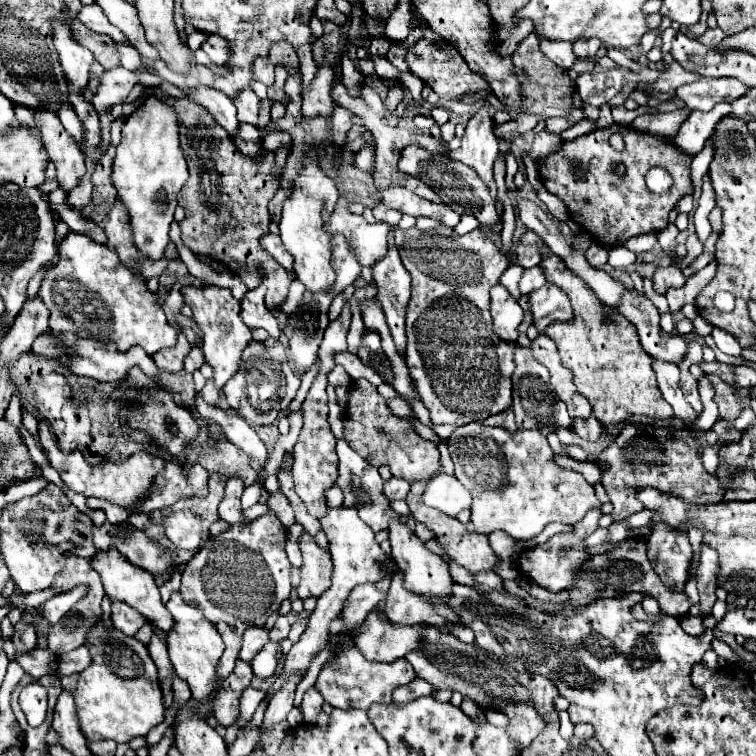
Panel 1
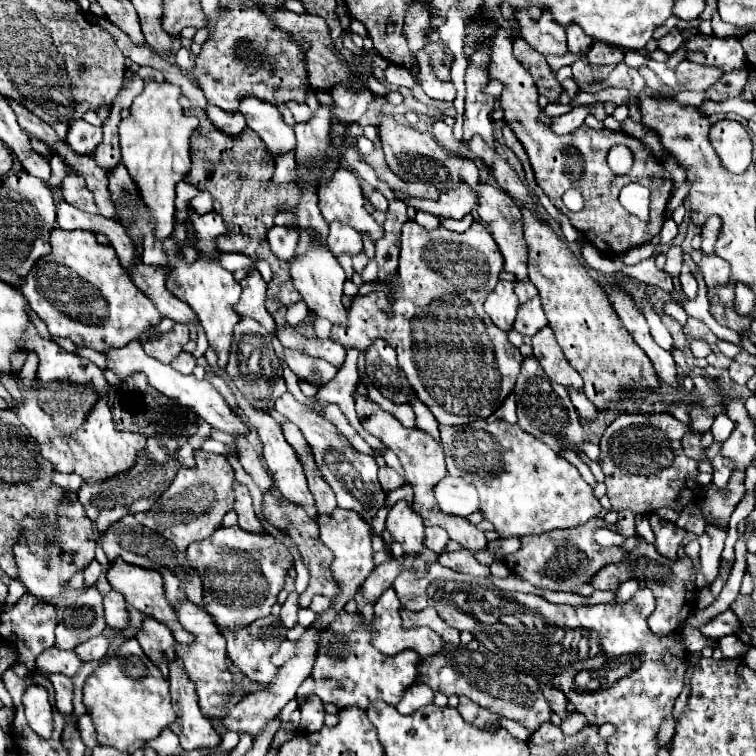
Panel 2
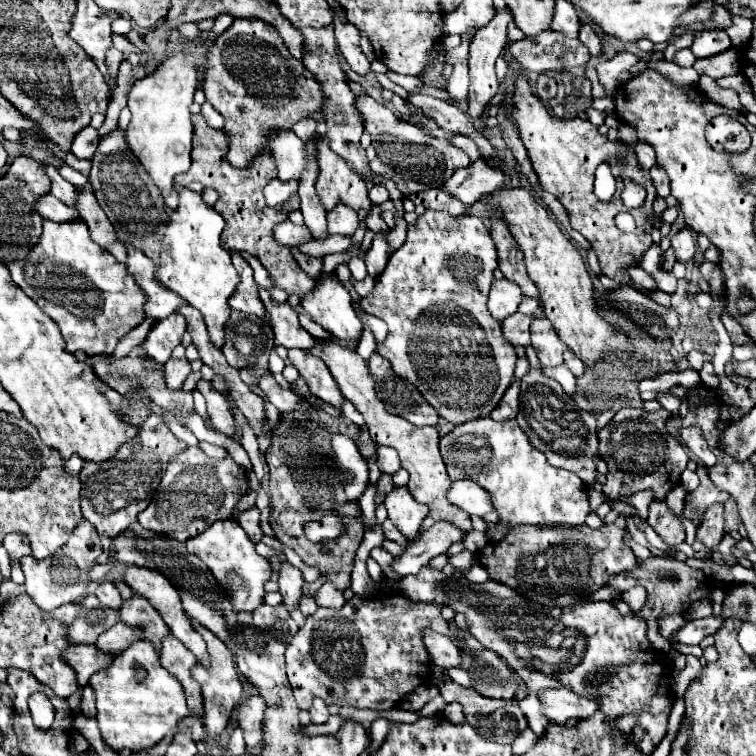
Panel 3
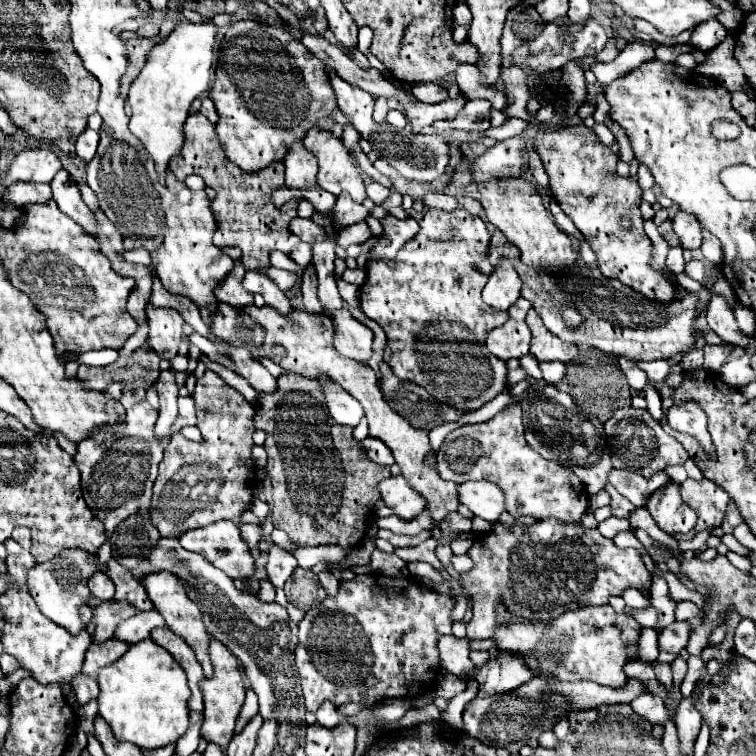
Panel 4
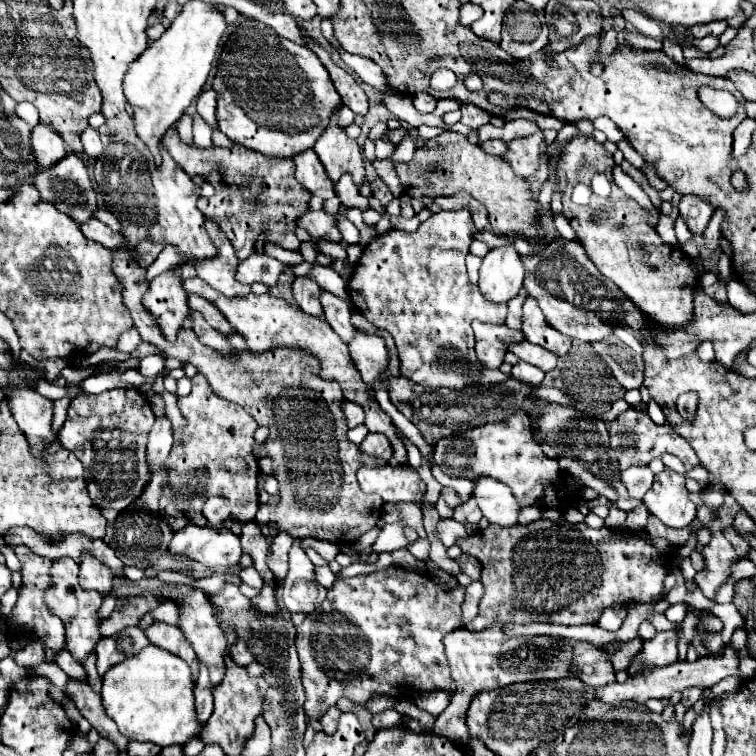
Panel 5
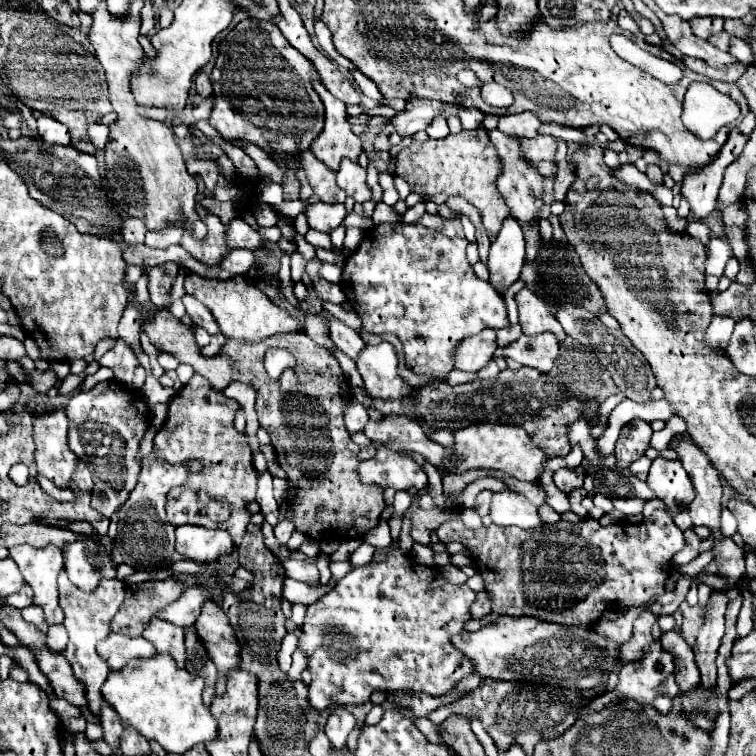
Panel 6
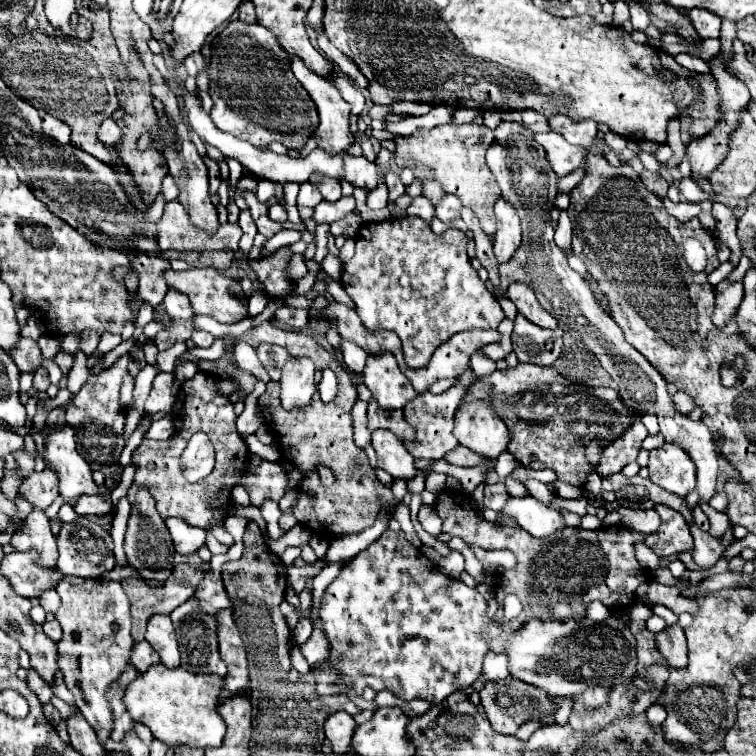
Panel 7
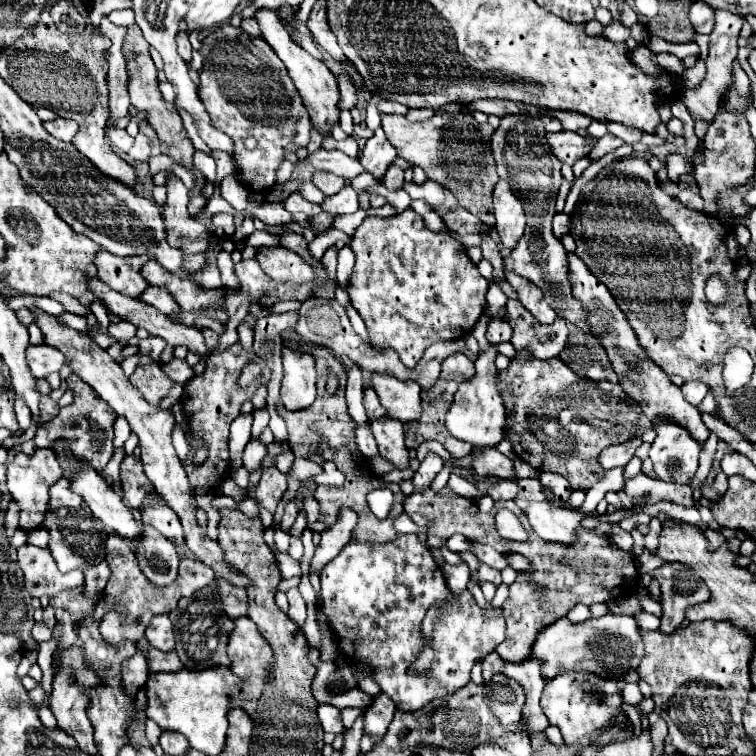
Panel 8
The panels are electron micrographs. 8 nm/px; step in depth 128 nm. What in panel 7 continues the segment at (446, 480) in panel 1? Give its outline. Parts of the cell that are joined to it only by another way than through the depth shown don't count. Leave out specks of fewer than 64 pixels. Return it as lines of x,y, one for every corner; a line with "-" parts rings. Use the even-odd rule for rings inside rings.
532,496
526,498
510,498
506,506
502,508
504,516
514,518
526,532
530,532
534,538
546,538
554,532
566,528
564,518
558,510
552,510
538,502

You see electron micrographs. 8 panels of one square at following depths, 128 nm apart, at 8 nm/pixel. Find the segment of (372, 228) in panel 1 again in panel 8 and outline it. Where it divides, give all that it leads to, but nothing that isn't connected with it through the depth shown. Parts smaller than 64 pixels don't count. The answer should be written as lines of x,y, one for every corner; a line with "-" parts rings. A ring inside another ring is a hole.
258,8
256,14
254,14
254,20
260,24
260,30
262,30
262,38
270,44
270,48
276,52
276,56
284,62
286,70
288,70
288,76
292,78
292,82
296,84
296,90
310,114
310,120
314,126
320,128
322,134
328,134
330,128
338,122
338,84
336,84
336,78
334,74
318,60
314,58
312,54
308,54
302,46
298,46
296,42
292,42
290,34
286,32
286,28
282,26
278,14
274,10
268,10
268,8

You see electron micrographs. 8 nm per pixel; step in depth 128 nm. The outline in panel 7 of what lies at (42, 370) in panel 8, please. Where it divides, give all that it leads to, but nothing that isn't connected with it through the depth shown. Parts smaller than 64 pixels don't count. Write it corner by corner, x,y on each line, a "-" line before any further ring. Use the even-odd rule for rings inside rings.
22,338
20,344
16,344
16,352
14,352
14,362
20,368
20,372
26,374
34,374
38,368
42,368
42,350
38,348
38,344
30,338

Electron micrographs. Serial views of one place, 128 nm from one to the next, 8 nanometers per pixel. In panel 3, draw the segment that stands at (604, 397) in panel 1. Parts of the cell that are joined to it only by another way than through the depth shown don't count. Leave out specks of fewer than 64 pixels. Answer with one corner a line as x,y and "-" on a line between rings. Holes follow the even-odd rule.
496,190
488,196
482,196
480,202
494,208
500,218
508,224
518,248
524,254
524,262
528,268
528,276
540,288
540,296
544,302
544,314
552,322
560,340
580,356
580,360
590,366
600,360
606,350
632,350
624,332
614,330
600,314
598,304
594,300
592,278
586,270
586,262
580,250
568,240
568,236
560,230
560,226
552,220
548,210
536,202
530,190

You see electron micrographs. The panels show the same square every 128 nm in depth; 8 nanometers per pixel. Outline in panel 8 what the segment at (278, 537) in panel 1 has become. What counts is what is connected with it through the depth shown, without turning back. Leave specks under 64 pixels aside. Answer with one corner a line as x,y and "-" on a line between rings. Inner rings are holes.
150,492
144,498
140,516
142,516
142,524
154,526
158,532
162,532
174,544
184,542
184,534
182,534
180,520
178,520
176,512
172,508
168,508
168,504
162,500
162,496
158,492

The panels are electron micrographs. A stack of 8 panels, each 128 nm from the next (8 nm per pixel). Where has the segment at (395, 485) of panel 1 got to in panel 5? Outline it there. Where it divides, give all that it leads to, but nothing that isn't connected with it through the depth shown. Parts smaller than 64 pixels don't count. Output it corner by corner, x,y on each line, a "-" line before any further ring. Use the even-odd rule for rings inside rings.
368,432
368,436
366,436
364,442
360,444
360,448
362,448
364,452
368,452
370,456
384,458
386,462
388,462
388,460
392,458
392,454
394,454
390,440
388,440
384,434
380,434
380,432

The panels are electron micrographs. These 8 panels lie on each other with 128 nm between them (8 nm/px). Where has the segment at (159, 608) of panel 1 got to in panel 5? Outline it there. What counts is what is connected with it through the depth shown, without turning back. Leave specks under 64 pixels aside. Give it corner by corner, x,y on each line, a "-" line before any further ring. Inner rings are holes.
168,586
168,588
162,590
162,596
172,598
172,600
180,600
180,624
178,624
178,628
184,632
184,636
192,644
198,660
208,666
212,684
214,686
220,684
222,678
224,678
224,672
226,672
224,658
228,654
228,640
226,640
226,632
220,628
220,624
214,616
214,608
212,608
208,596
202,590
194,590
194,588
188,588
188,586
178,586
178,588

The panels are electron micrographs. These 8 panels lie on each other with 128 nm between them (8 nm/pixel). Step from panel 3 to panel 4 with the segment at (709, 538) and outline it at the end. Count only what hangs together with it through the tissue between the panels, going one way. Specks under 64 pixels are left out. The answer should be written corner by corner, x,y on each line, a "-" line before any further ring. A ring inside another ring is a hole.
704,530
704,532
698,532
694,538
692,538
689,541
679,541
678,547
679,551
685,552
687,550
692,550
694,552
699,551
704,544
706,544
706,541
708,540
708,536
710,536
710,532
712,530

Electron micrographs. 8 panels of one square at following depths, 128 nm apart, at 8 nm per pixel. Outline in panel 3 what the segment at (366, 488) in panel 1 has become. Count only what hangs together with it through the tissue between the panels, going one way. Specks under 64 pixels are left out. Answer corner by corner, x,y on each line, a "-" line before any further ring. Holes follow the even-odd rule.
270,372
262,374
256,378
258,380
258,388
264,392
264,396
280,410
280,412
294,412
296,406
300,406
302,412
306,412
306,404
298,400
298,396
290,390
284,390
-
334,436
332,448
336,454
336,468
342,470
342,482
348,500
358,500
368,486
368,466
356,444
346,436

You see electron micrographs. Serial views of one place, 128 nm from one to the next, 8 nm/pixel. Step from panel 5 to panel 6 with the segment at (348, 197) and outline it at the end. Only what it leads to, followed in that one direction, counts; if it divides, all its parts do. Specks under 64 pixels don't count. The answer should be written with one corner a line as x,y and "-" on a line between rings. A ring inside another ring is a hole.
344,158
340,162
340,170
336,172
336,182
356,202
366,202
372,198
372,188
366,184
366,170
358,162

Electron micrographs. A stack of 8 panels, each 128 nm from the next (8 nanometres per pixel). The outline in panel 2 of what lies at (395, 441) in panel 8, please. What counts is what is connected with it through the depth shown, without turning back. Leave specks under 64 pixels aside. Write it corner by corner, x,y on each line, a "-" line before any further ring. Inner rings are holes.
406,500
396,502
388,512
386,528
392,534
392,538
402,544
404,552
416,552
418,554
414,570
418,576
424,576
426,562
434,562
438,556
432,556
432,552
424,550
424,544
422,544
424,522
422,522
420,514
416,514
412,504

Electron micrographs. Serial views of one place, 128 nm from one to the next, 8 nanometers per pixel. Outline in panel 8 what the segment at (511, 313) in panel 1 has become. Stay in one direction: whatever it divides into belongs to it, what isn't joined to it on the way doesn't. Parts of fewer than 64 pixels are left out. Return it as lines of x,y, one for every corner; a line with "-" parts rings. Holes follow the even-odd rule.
498,180
492,192
494,198
494,216
496,216
496,232
502,238
506,248
514,248
518,240
524,236
526,214
522,206
522,198
510,188
506,180

